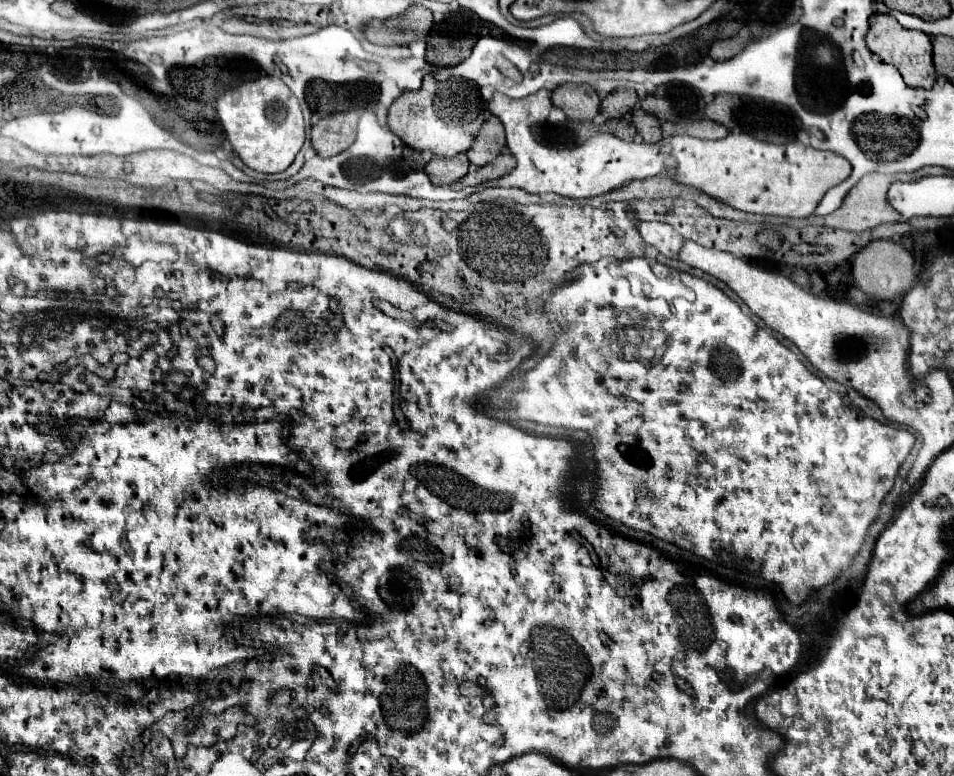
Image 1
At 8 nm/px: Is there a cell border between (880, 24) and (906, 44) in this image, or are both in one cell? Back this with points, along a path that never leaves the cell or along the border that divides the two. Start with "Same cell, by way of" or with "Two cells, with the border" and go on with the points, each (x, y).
Same cell, by way of (892, 30)

